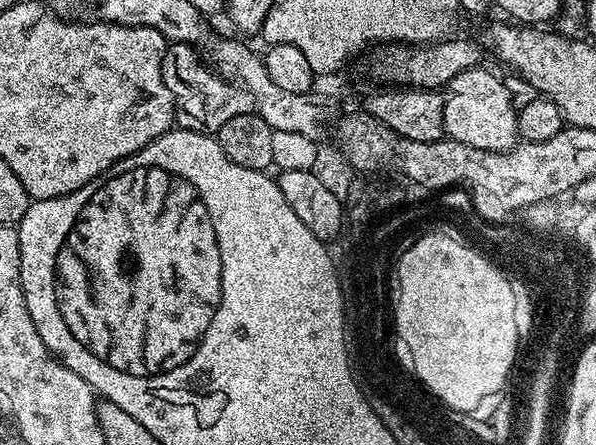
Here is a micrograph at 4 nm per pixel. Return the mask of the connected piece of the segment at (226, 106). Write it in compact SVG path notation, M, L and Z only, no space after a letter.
M170 43L163 54L161 69L163 82L167 90L171 90L180 127L189 128L193 132L216 134L226 122L231 122L231 118L239 118L239 114L251 114L257 110L255 98L251 98L245 89L236 84L228 84L218 76L191 44Z

